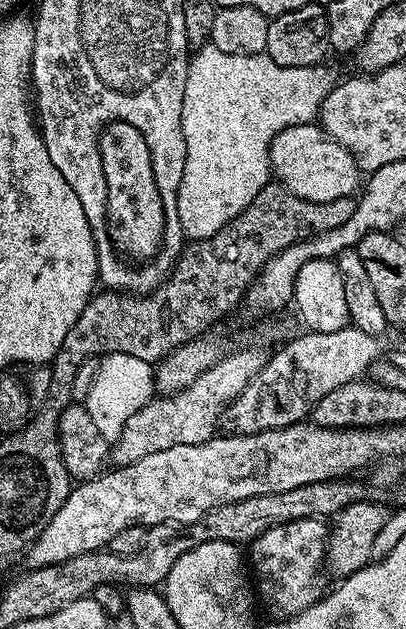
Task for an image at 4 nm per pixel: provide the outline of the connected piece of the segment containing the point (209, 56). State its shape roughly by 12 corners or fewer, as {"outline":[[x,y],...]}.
{"outline":[[190,55],[178,212],[207,239],[319,118],[326,65]]}

